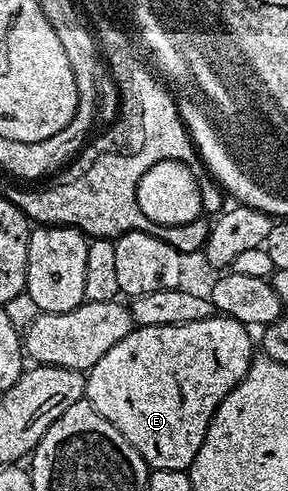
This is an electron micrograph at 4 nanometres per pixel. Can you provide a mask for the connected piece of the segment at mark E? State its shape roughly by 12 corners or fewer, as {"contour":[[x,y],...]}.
{"contour":[[136,326],[86,401],[152,470],[187,471],[254,338]]}

